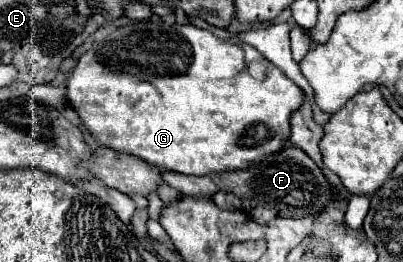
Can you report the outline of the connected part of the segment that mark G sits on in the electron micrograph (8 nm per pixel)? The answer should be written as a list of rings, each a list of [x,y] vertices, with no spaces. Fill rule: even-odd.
[[[145,19],[133,25],[127,25],[119,29],[123,35],[115,41],[103,41],[103,45],[93,45],[87,53],[81,55],[79,63],[71,71],[69,77],[69,87],[67,87],[67,99],[71,107],[77,111],[81,123],[87,127],[91,135],[97,137],[99,145],[117,149],[121,153],[135,155],[151,165],[157,165],[161,169],[177,171],[177,173],[187,173],[187,175],[205,175],[205,173],[219,173],[219,171],[237,171],[237,169],[247,169],[251,163],[257,163],[265,159],[271,153],[277,153],[283,149],[285,141],[291,137],[291,125],[289,119],[291,115],[301,107],[303,103],[303,91],[285,77],[285,73],[267,61],[257,49],[251,45],[243,45],[239,41],[223,41],[215,37],[213,33],[193,27],[193,25],[179,25],[179,23],[165,23],[159,19]]]

